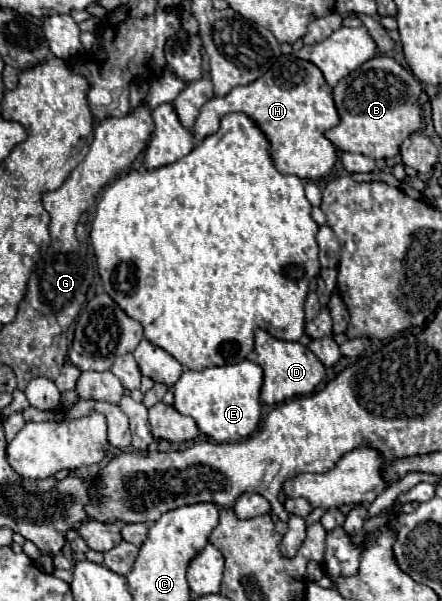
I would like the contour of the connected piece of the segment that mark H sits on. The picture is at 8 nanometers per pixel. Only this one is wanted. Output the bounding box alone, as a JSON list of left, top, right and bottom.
[193,54,339,180]

